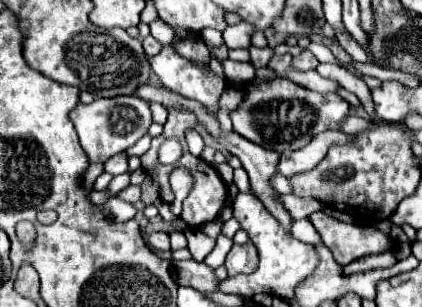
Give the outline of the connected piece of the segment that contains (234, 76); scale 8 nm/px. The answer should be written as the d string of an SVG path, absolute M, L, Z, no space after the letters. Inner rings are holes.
M225 59L221 63L225 69L225 77L231 83L247 85L249 81L255 79L255 67L251 63L239 63L239 61L231 61L231 59Z

